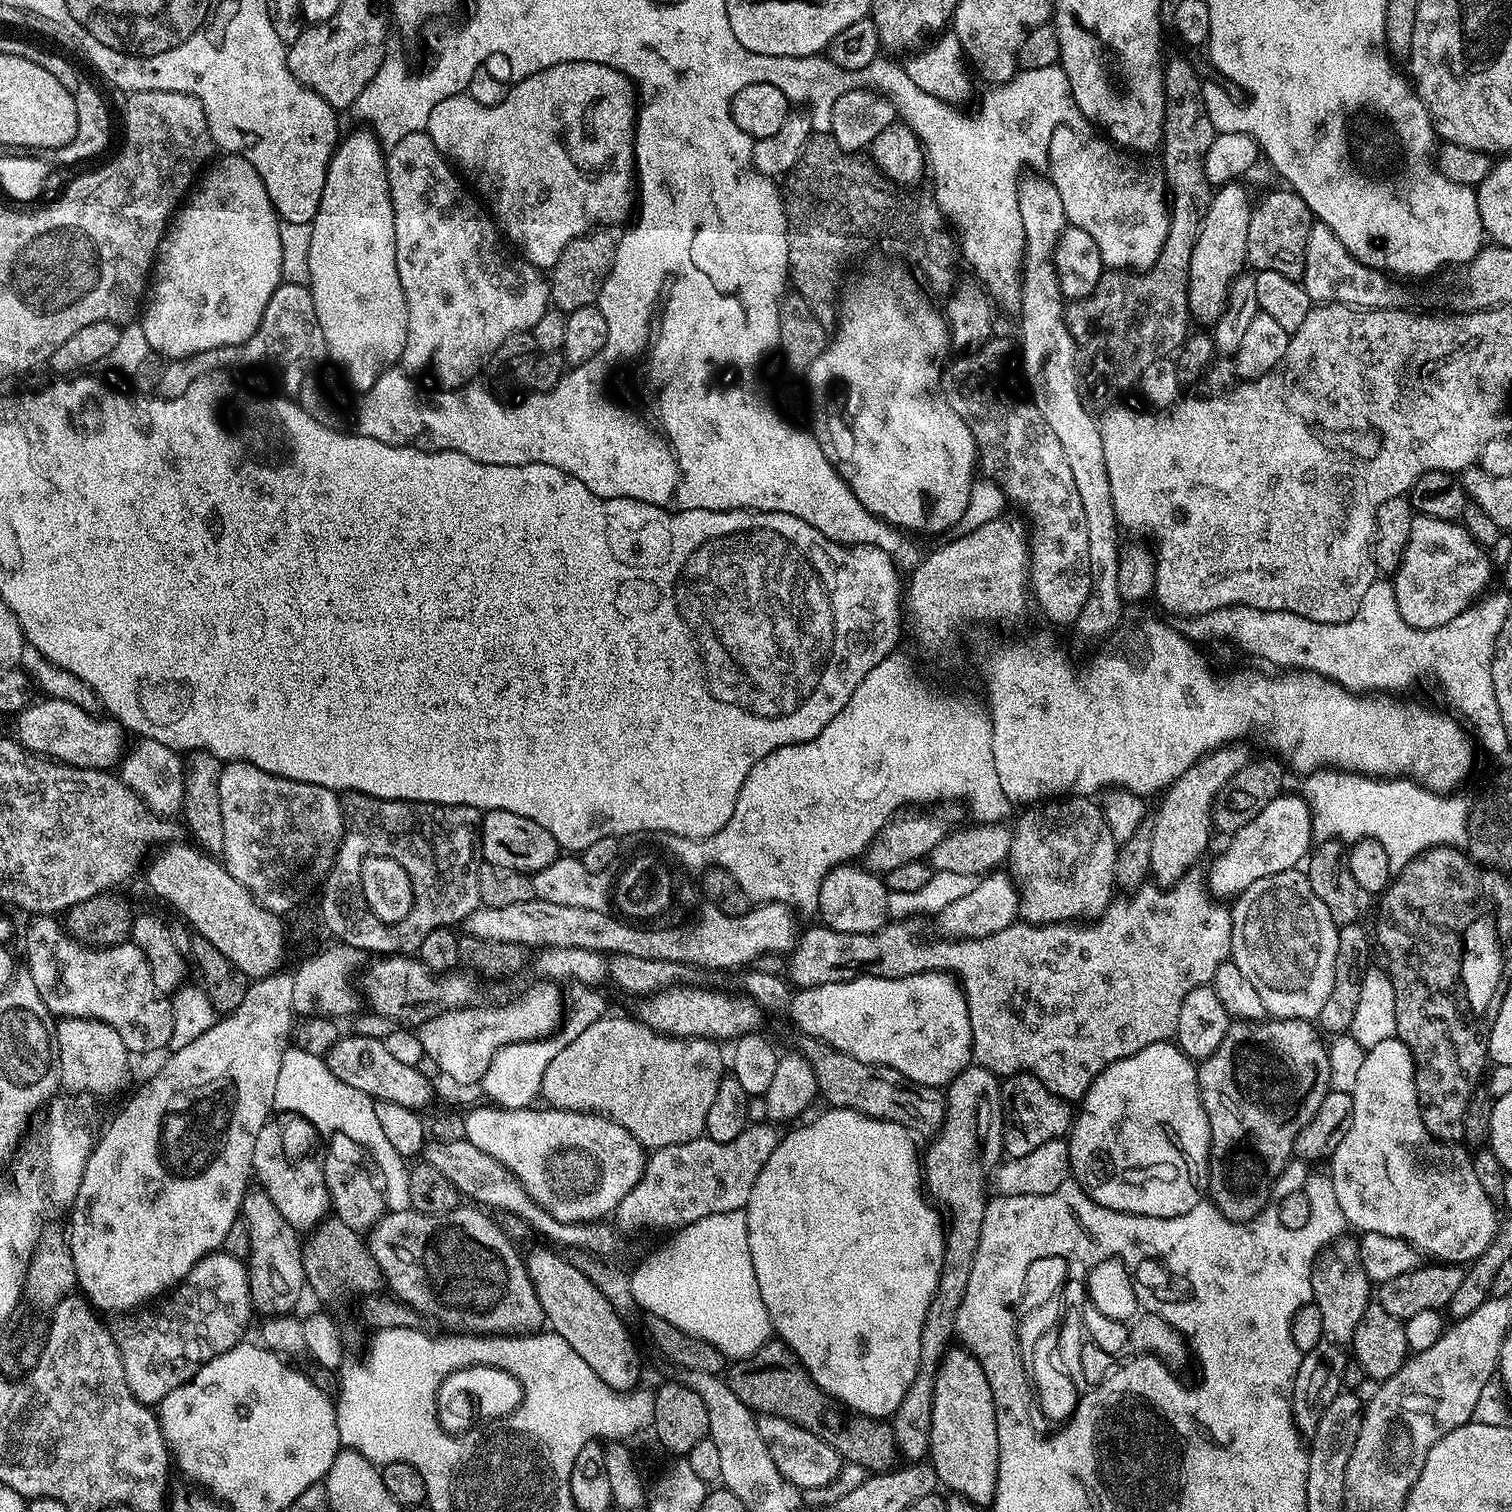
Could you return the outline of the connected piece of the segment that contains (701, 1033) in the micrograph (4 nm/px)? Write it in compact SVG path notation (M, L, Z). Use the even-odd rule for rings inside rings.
M679 984L643 999L638 1013L640 1022L660 1035L675 1039L713 1039L717 1042L737 1040L762 1028L765 1011L751 997L696 986Z

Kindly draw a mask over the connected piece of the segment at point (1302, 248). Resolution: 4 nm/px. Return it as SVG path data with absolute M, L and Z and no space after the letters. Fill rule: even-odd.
M1272 192L1264 200L1260 213L1248 221L1248 254L1249 265L1253 264L1256 272L1273 272L1286 278L1299 281L1304 274L1306 262L1306 242L1314 223L1312 212L1297 192Z

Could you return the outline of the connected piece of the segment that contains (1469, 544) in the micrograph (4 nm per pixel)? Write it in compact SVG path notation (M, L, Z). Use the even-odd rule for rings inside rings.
M1413 515L1404 561L1394 573L1396 601L1404 621L1415 628L1440 628L1473 607L1492 576L1487 554L1462 523Z

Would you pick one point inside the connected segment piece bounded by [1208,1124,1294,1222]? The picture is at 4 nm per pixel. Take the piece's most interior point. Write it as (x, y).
(1241, 1179)

